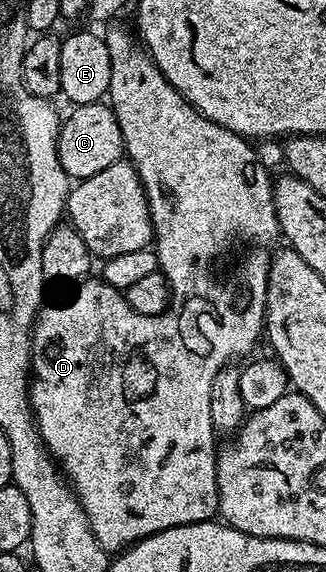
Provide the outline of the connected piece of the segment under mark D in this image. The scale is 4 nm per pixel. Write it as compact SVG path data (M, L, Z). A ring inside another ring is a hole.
M112 26L111 32L106 32L105 38L109 49L109 60L112 62L112 79L108 87L107 95L109 96L110 106L115 108L115 116L117 117L117 125L121 125L121 133L123 134L123 149L126 158L135 167L135 172L139 174L139 179L143 183L143 187L147 190L147 201L151 204L151 219L179 219L179 231L183 231L183 251L175 251L175 284L169 288L169 305L160 315L142 315L137 313L129 305L126 294L118 291L116 287L111 287L108 283L104 283L102 278L87 277L82 280L74 288L75 296L72 297L68 303L55 303L44 306L39 314L35 316L35 326L31 337L31 373L33 378L29 383L29 390L31 392L31 413L35 416L35 427L39 430L39 435L43 439L43 446L46 447L48 453L51 454L52 459L55 460L58 470L65 476L66 482L70 483L71 490L79 498L79 504L85 509L89 525L93 529L93 533L97 537L97 541L103 546L104 551L108 553L118 553L131 546L132 543L139 543L141 540L161 533L170 527L180 527L181 525L189 525L190 523L205 523L216 518L219 509L219 490L217 489L217 473L215 472L215 461L217 458L217 432L215 426L211 424L211 394L213 393L213 379L217 377L217 373L221 373L221 369L228 366L232 361L239 361L235 359L246 360L252 354L251 350L258 345L259 339L261 343L261 336L265 331L265 320L267 318L267 278L271 272L271 256L273 248L276 246L275 238L280 238L281 232L279 230L279 221L277 213L275 212L275 188L273 186L272 172L265 170L261 165L261 161L257 157L254 146L243 136L233 133L229 129L225 129L221 125L217 125L213 121L209 121L200 113L191 103L188 103L183 98L181 93L177 93L177 89L173 89L173 85L169 85L169 81L161 73L161 69L155 67L155 63L151 59L151 54L147 52L147 48L142 46L140 40L134 34L131 35L123 27Z

